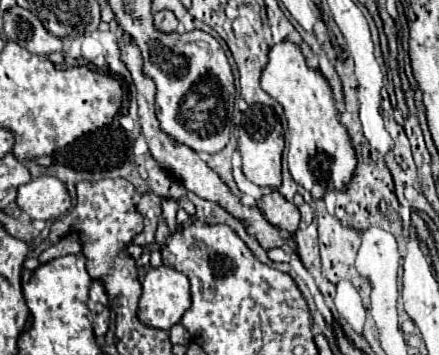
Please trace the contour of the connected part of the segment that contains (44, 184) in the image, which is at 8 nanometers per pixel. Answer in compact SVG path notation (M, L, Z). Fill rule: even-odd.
M41 176L41 178L35 178L23 186L17 188L17 206L29 214L31 220L55 220L59 218L61 214L65 214L71 206L71 196L65 188L65 184L55 178L55 176Z

